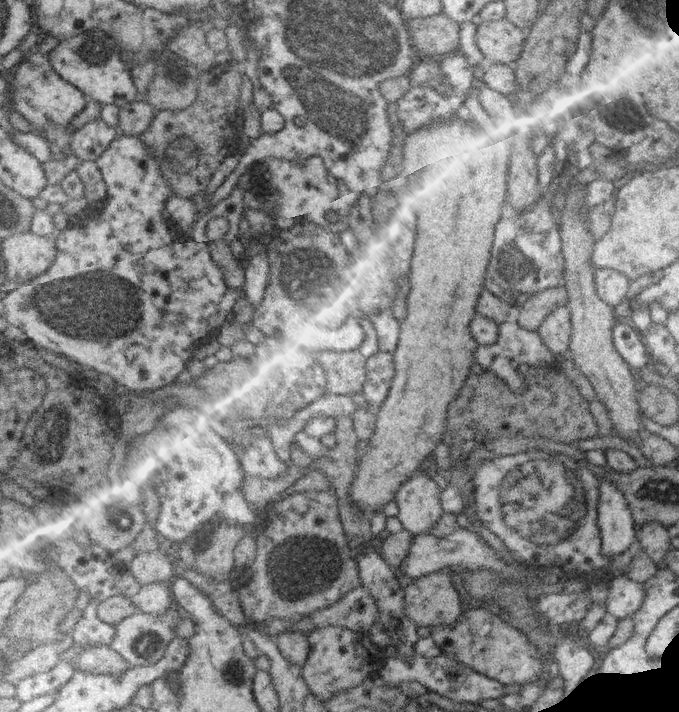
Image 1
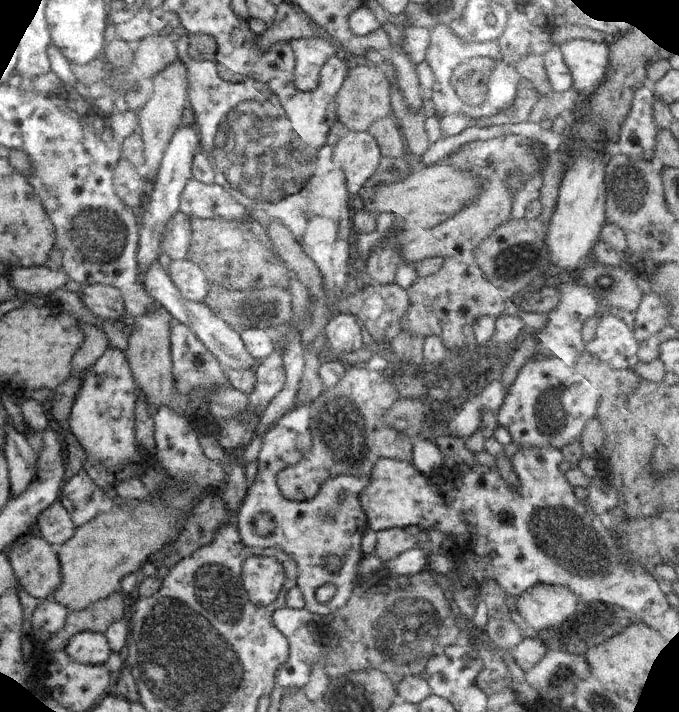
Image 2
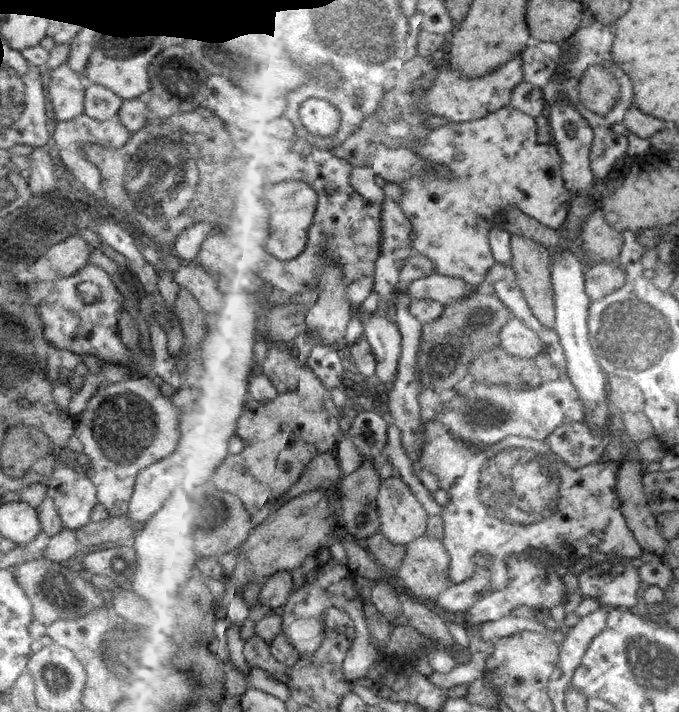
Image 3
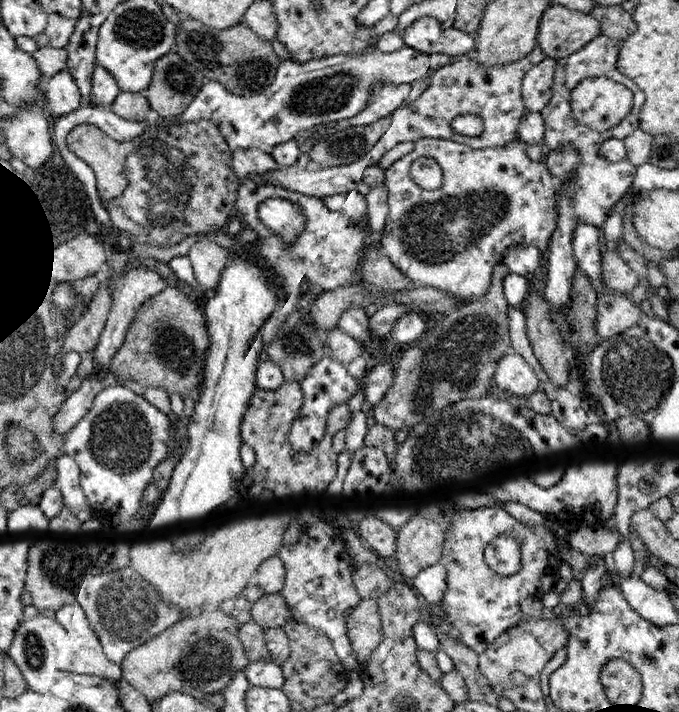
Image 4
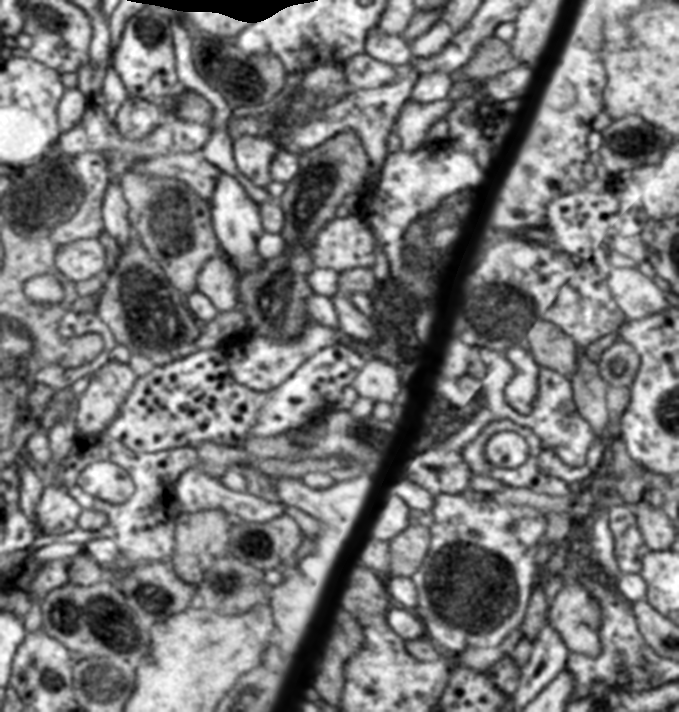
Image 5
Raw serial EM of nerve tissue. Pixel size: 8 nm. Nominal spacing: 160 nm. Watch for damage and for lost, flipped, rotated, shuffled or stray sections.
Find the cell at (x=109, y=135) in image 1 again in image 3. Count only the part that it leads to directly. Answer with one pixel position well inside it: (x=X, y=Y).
(x=71, y=137)

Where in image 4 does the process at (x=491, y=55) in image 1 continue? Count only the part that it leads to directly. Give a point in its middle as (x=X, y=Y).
(x=563, y=31)

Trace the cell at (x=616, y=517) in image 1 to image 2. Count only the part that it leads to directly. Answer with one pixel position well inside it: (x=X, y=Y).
(x=175, y=168)

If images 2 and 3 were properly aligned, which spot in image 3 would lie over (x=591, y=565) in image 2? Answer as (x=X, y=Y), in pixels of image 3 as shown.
(x=33, y=312)

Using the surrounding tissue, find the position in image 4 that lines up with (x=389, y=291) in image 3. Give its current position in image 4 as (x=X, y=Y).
(x=392, y=314)

